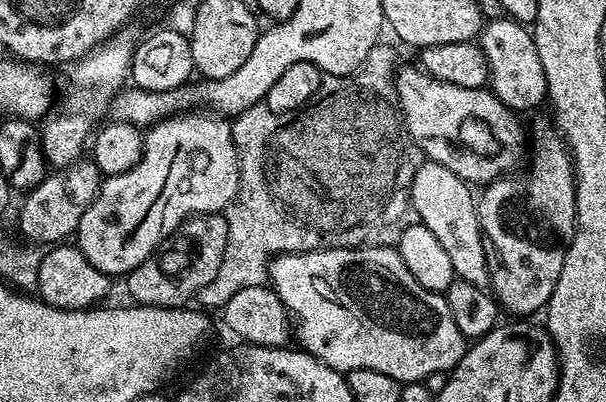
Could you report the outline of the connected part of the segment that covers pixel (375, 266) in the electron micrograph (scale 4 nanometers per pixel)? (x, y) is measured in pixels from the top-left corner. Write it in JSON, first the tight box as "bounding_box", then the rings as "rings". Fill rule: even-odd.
{"bounding_box":[269,247,465,385],"rings":[[[394,247],[284,252],[270,261],[269,284],[293,317],[293,336],[298,347],[338,372],[377,370],[405,385],[426,382],[429,374],[450,373],[463,357],[465,338],[457,330],[453,314],[449,314],[446,295],[425,290],[405,270],[405,262],[401,262]]]}

